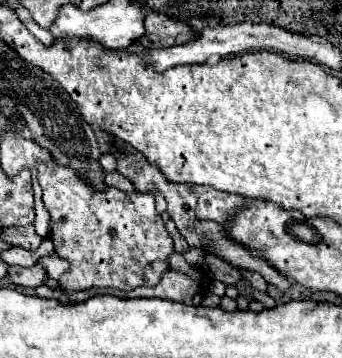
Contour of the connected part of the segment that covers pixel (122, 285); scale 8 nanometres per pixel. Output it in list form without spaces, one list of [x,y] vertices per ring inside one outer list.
[[[54,159],[54,165],[38,165],[38,181],[42,185],[44,207],[50,213],[50,237],[54,241],[56,253],[68,259],[70,269],[60,277],[60,287],[70,291],[84,291],[90,287],[112,287],[120,291],[130,291],[140,285],[154,287],[160,283],[162,273],[168,269],[168,255],[174,251],[174,243],[164,227],[162,217],[156,213],[154,197],[144,193],[126,193],[116,187],[104,191],[94,189],[90,183],[80,179],[80,175],[60,165]]]

